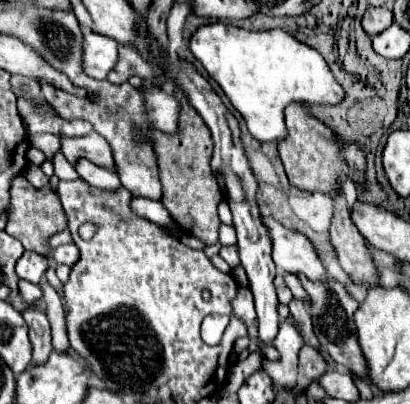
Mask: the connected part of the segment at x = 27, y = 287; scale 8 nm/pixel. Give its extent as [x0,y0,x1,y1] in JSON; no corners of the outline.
[19,281,43,303]

